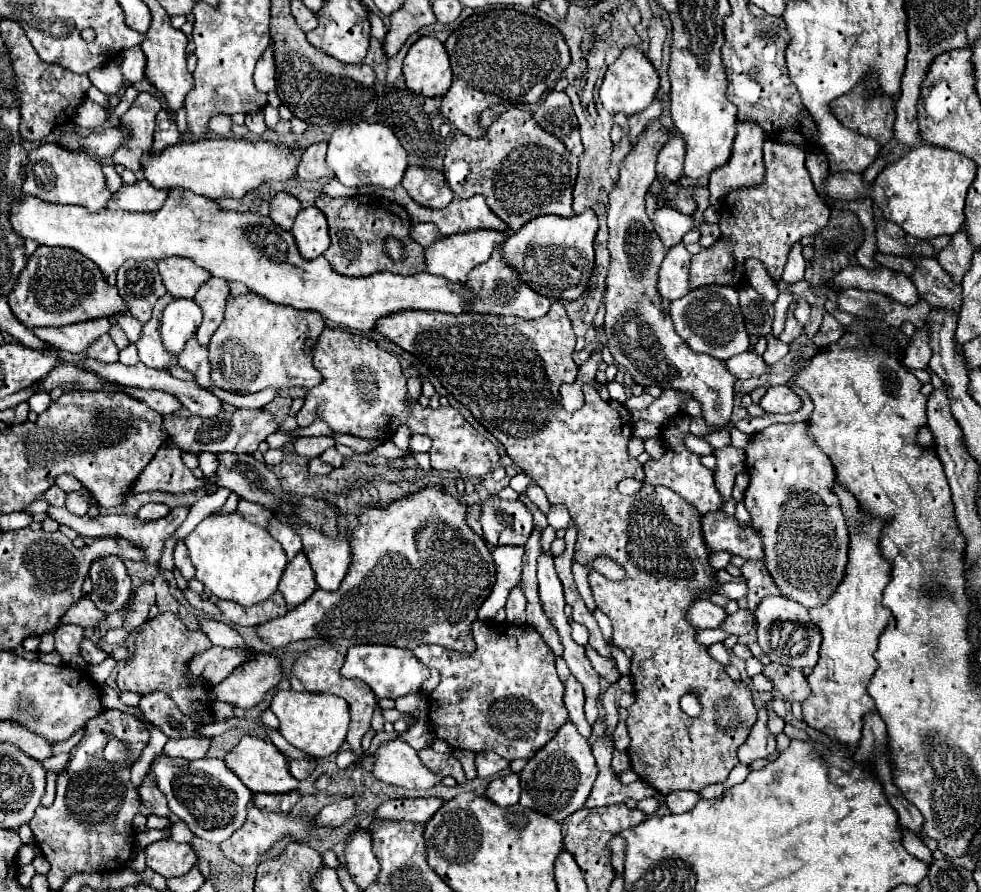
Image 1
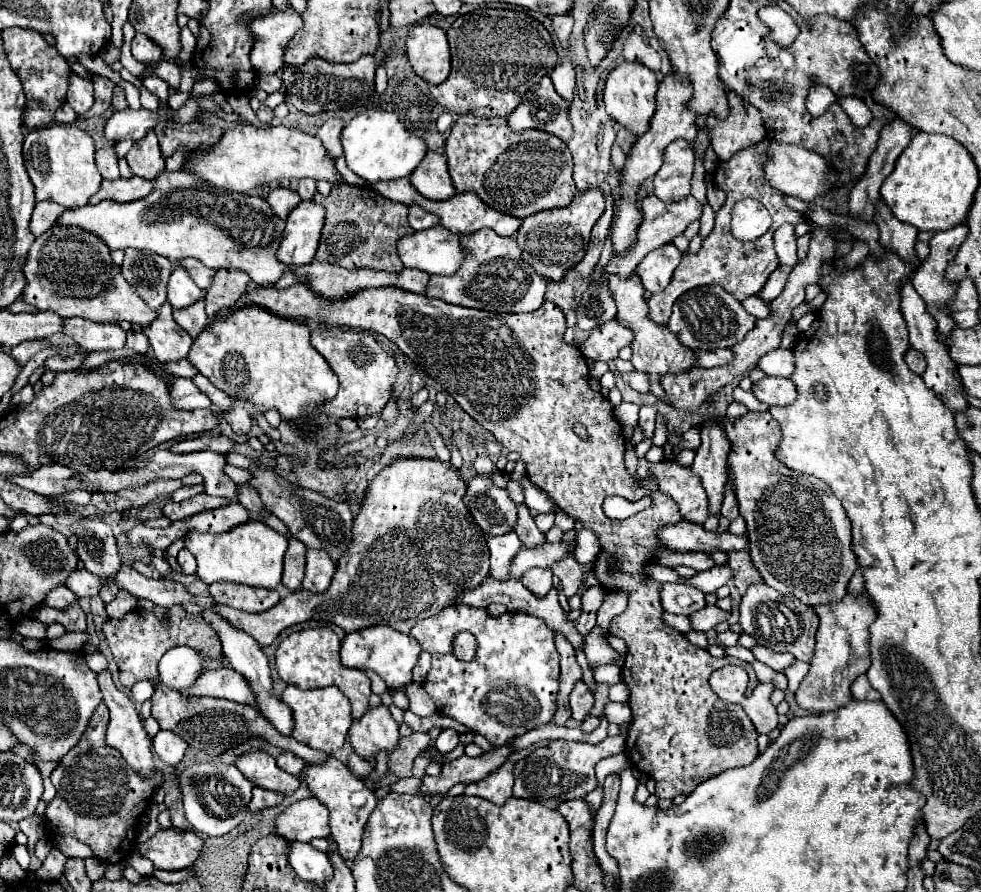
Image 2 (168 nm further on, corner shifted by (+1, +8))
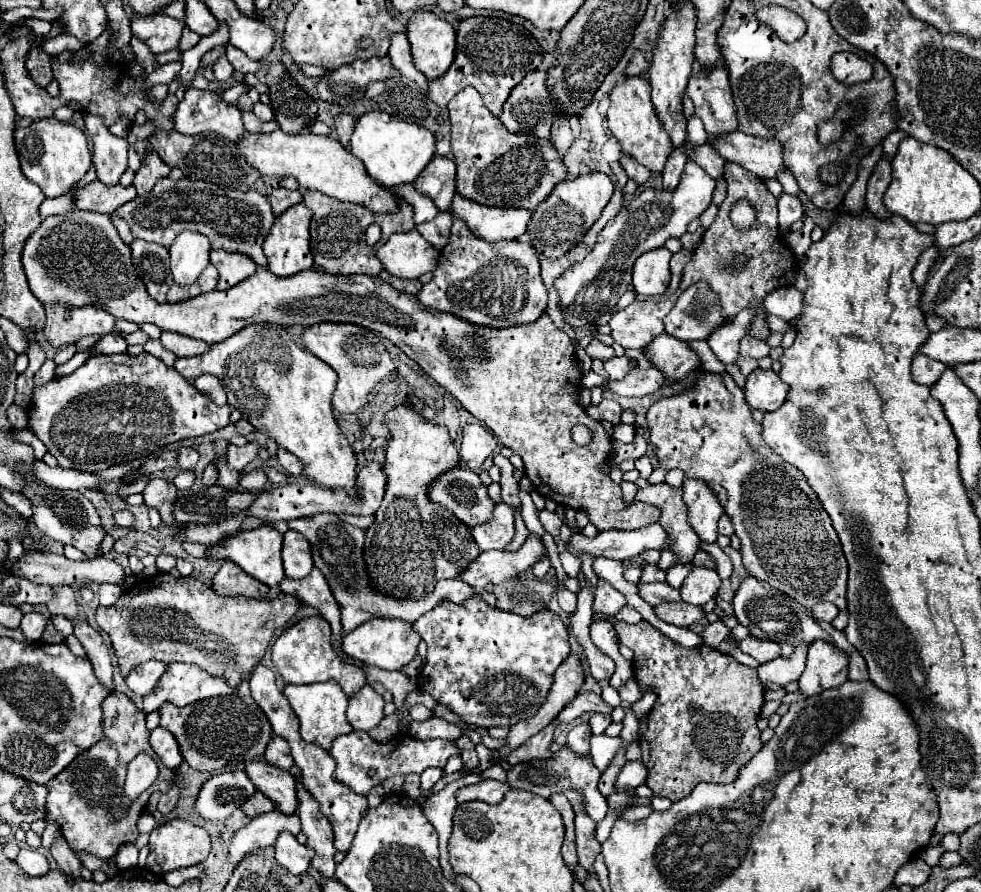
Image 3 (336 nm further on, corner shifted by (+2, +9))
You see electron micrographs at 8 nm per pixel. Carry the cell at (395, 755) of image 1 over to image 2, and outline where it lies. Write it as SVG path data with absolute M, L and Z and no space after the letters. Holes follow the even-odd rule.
M379 705L369 709L359 721L353 721L349 739L359 757L375 761L379 753L391 755L395 749L399 749L401 735L399 725L393 721L389 709Z

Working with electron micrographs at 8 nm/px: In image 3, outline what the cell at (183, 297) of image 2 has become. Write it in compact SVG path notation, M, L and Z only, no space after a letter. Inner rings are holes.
M180 232L170 246L170 270L176 284L194 284L210 264L210 240L198 232Z

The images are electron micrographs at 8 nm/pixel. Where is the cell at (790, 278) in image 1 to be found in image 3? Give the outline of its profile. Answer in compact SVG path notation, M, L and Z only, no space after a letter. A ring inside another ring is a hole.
M782 192L782 196L778 198L778 220L780 220L780 232L786 234L788 226L796 220L800 220L804 216L804 206L802 200L798 196L786 194Z

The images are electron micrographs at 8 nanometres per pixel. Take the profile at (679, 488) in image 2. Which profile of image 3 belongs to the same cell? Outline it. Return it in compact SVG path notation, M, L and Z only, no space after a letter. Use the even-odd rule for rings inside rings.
M662 482L638 490L636 500L660 508L662 516L658 522L662 522L662 528L666 528L666 534L670 536L668 550L676 556L676 564L690 564L700 546L700 538L686 522L686 504L682 502L682 490Z

